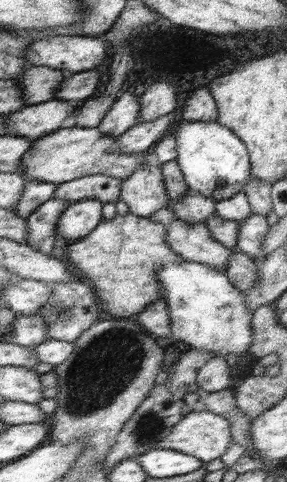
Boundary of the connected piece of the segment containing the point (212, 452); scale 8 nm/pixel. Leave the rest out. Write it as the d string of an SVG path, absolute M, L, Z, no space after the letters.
M196 410L189 412L157 447L175 449L207 463L221 459L229 444L229 421L213 412Z

